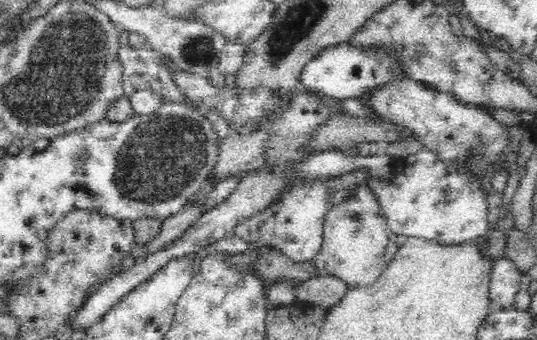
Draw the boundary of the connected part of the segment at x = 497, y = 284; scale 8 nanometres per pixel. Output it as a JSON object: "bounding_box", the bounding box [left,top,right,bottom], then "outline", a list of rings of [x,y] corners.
{"bounding_box":[489,257,521,309],"outline":[[[503,257],[496,261],[489,284],[489,297],[494,309],[512,308],[516,304],[521,274],[510,260]]]}

